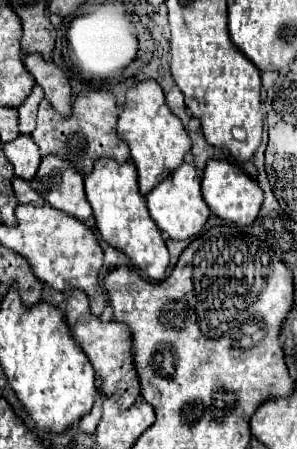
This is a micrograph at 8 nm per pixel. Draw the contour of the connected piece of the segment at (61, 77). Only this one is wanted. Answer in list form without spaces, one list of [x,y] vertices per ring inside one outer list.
[[[27,54],[23,58],[23,64],[35,78],[35,82],[43,88],[45,100],[49,100],[51,106],[63,118],[67,118],[71,114],[71,86],[67,74],[59,70],[53,62],[43,60],[39,54]]]

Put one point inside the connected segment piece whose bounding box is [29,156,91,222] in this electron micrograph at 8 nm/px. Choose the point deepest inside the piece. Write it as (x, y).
(61, 187)

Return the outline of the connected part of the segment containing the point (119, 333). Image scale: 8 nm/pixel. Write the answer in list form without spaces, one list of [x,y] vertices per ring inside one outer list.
[[[73,290],[65,302],[65,322],[69,326],[69,332],[73,340],[81,346],[81,350],[87,354],[89,362],[95,368],[95,386],[97,392],[103,396],[113,396],[119,392],[117,404],[119,408],[129,408],[141,394],[139,394],[139,380],[135,374],[135,366],[131,360],[131,334],[129,328],[119,322],[101,322],[89,312],[89,300],[87,294],[81,290]]]

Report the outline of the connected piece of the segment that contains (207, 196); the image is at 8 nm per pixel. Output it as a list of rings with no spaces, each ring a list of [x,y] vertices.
[[[225,160],[207,162],[203,182],[201,182],[203,200],[209,204],[209,210],[217,218],[231,222],[231,224],[237,224],[237,226],[251,226],[259,214],[259,208],[263,202],[263,190],[259,188],[259,184],[255,180],[251,180],[249,176],[235,172],[235,170],[239,170],[239,168],[225,162]]]

